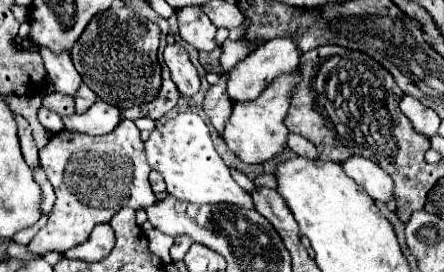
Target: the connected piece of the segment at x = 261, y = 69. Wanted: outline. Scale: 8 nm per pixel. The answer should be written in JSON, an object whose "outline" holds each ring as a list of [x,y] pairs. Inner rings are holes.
{"outline":[[[271,38],[257,50],[253,50],[245,60],[241,60],[231,72],[227,80],[227,94],[233,102],[243,102],[243,100],[255,100],[261,96],[261,92],[281,74],[291,74],[297,64],[299,64],[299,48],[291,38]]]}

